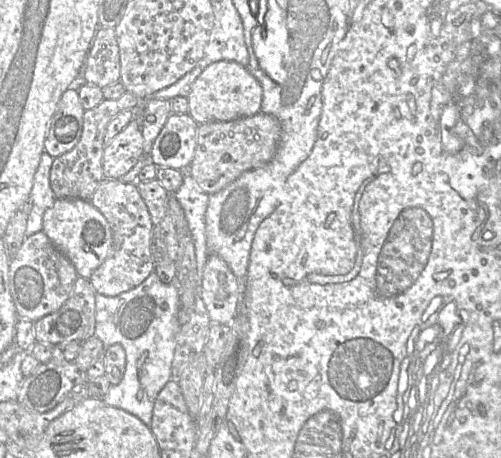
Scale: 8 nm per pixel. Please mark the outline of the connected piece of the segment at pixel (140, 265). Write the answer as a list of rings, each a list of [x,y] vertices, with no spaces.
[[[104,178],[89,202],[105,217],[112,232],[108,256],[89,281],[96,293],[115,297],[140,285],[154,271],[155,263],[151,253],[154,225],[136,184]]]

